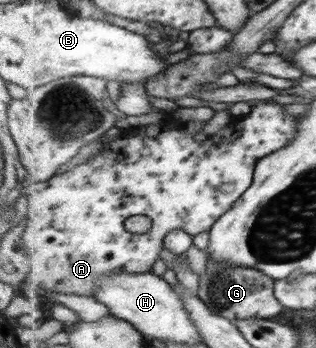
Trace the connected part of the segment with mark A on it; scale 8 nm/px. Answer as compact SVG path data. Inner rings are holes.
M258 103L247 115L235 119L234 126L228 125L201 144L194 140L194 135L184 136L182 129L148 136L146 126L140 126L140 132L136 134L136 158L134 138L120 137L116 142L106 144L98 155L67 172L56 174L46 182L24 183L20 197L21 247L29 267L19 291L44 297L50 293L92 296L104 277L150 272L160 258L169 232L182 229L194 236L210 232L213 224L251 187L258 162L284 148L297 135L299 118L287 114L284 105ZM136 214L152 220L151 228L145 233L131 233L125 227L125 222Z

